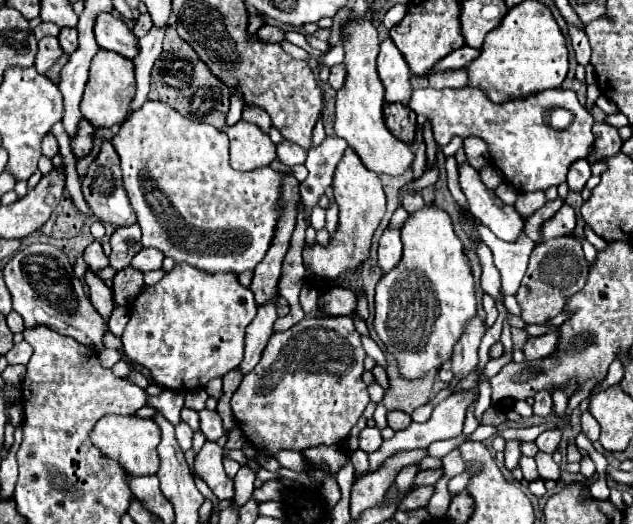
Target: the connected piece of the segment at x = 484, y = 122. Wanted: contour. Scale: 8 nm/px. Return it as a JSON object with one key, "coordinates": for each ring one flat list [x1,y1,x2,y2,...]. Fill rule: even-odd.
{"coordinates":[[477,88,461,90,413,90,407,106,415,114,423,114,433,128,433,138,439,146,449,144,451,136,479,136,489,144,489,154,493,166,499,168,505,180,517,192,547,190,549,186,559,186,565,182,567,168,573,160,587,158,587,148,593,144,593,116,579,104,573,90,543,90,527,98,509,100,503,104,493,104],[555,108,565,108,573,112,573,122,565,130,555,130,549,126,547,116]]}

